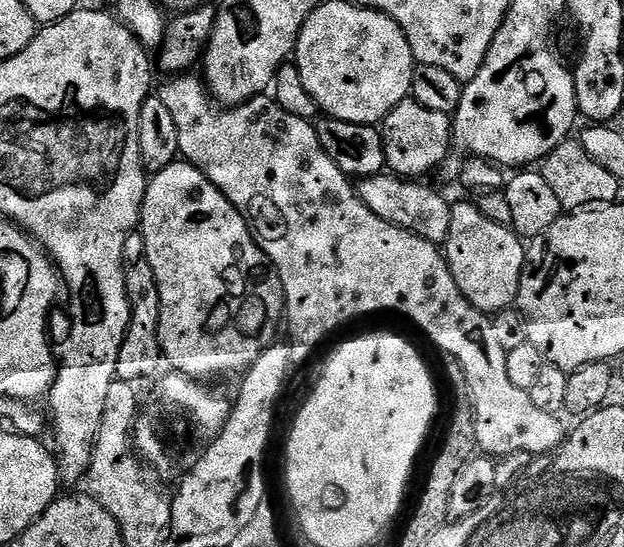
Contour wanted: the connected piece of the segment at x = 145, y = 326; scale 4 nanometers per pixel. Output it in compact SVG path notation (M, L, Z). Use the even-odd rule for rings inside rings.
M140 231L132 232L127 238L123 246L123 258L127 298L131 306L131 322L127 326L127 338L123 338L123 350L119 350L117 379L130 382L149 379L152 381L163 368L159 342L159 286L155 282L155 270L151 270L151 262L145 260L145 243Z

